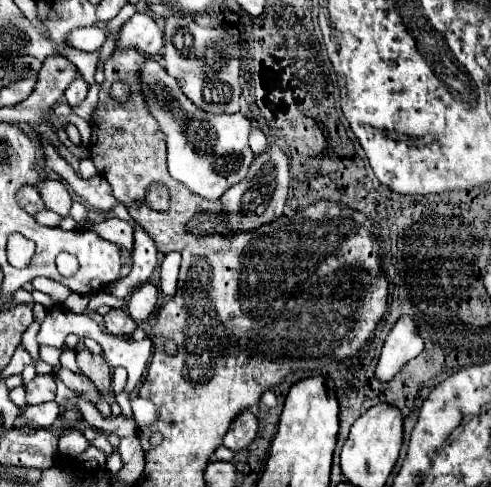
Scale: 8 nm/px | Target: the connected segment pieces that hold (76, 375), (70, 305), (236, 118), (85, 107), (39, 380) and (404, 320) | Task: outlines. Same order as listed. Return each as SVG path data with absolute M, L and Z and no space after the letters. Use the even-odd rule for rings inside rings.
M60 368L60 380L68 382L68 388L82 394L84 400L90 400L92 404L96 404L96 408L102 412L102 416L110 416L110 404L98 394L96 386L90 382L90 378L82 376L80 372L70 372L70 370L64 370Z
M72 292L72 294L66 298L64 306L66 306L70 312L74 312L74 314L82 314L82 312L86 310L86 306L88 306L88 296L86 296L86 294L76 294L76 292Z
M148 58L140 72L142 90L146 96L146 106L154 118L158 118L158 124L162 126L162 132L166 134L168 142L168 170L170 176L178 182L182 182L190 192L206 198L206 200L218 200L230 186L242 182L246 178L248 168L254 160L254 154L248 146L248 134L250 134L250 120L236 114L206 114L204 110L196 108L180 90L178 82L174 82L172 76L162 70L162 66ZM206 134L214 134L214 140L208 148L200 148L198 142L204 140Z
M92 84L92 86L90 86L90 92L88 92L88 96L86 96L86 100L84 100L82 104L74 106L72 112L78 114L78 116L82 116L84 120L90 120L92 110L96 108L96 102L98 102L98 84Z
M52 374L48 376L36 376L31 382L24 385L26 391L25 406L36 406L54 400L56 396L56 382Z
M410 316L398 318L394 328L384 340L382 354L376 364L376 380L380 382L390 382L408 360L416 358L424 348L422 338L416 332L416 324L412 322Z

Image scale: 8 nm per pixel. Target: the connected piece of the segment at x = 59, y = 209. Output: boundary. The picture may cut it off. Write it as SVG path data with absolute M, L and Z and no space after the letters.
M42 180L38 184L38 192L40 192L40 198L44 202L44 208L46 210L52 210L60 216L66 216L70 212L70 206L72 206L72 196L68 194L66 186L58 180Z

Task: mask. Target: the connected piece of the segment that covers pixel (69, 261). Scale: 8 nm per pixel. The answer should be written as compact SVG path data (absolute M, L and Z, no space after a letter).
M61 252L56 258L57 269L64 276L74 276L79 269L79 263L75 256Z

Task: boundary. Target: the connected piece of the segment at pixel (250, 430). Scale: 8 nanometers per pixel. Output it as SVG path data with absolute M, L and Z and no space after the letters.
M244 410L232 420L222 444L226 448L234 450L234 452L242 450L242 448L248 448L250 442L256 438L256 432L258 432L256 416L252 412L248 412L248 410Z

